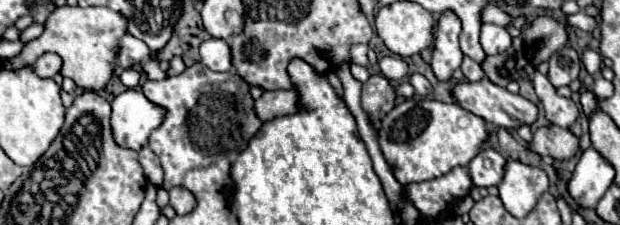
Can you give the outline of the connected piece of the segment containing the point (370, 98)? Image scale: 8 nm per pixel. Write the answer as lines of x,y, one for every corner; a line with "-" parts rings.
370,76
364,82
362,88
362,108
370,114
374,128
380,126
380,118
394,108
396,94
402,94
404,98
412,98
414,88
412,84
404,82
402,86
394,88
384,76

